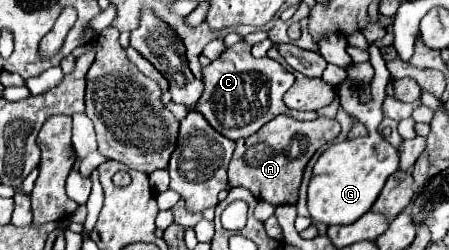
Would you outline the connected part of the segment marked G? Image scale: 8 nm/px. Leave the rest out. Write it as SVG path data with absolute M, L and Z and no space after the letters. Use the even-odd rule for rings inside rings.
M374 43L369 44L368 52L375 72L370 83L372 98L369 102L372 103L360 101L358 90L350 80L341 82L337 89L342 108L364 124L369 133L367 137L357 137L357 139L347 139L343 143L335 143L327 151L323 151L313 167L313 177L309 183L307 205L309 205L311 219L327 223L327 225L357 221L363 213L367 213L371 209L371 205L377 199L377 193L381 193L387 177L393 171L397 171L397 151L393 145L389 145L381 137L377 130L383 119L382 104L386 96L390 73L379 48Z

